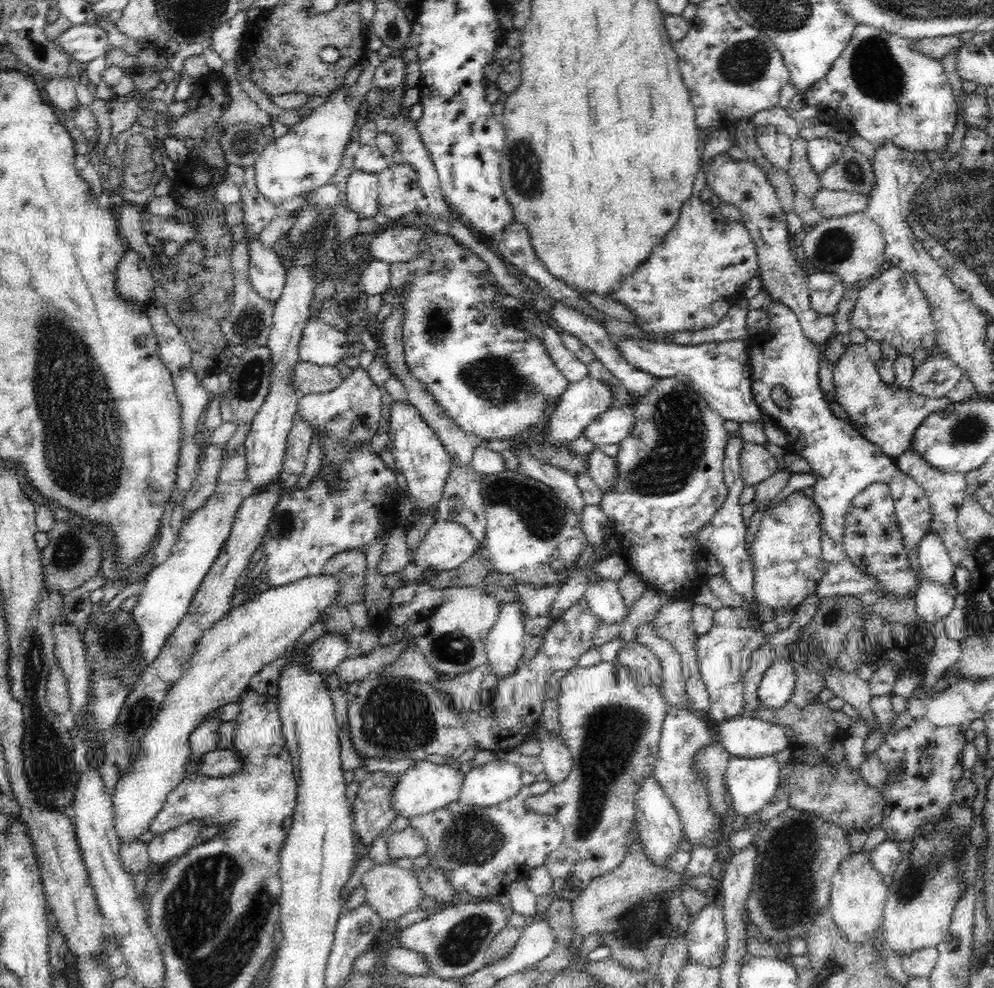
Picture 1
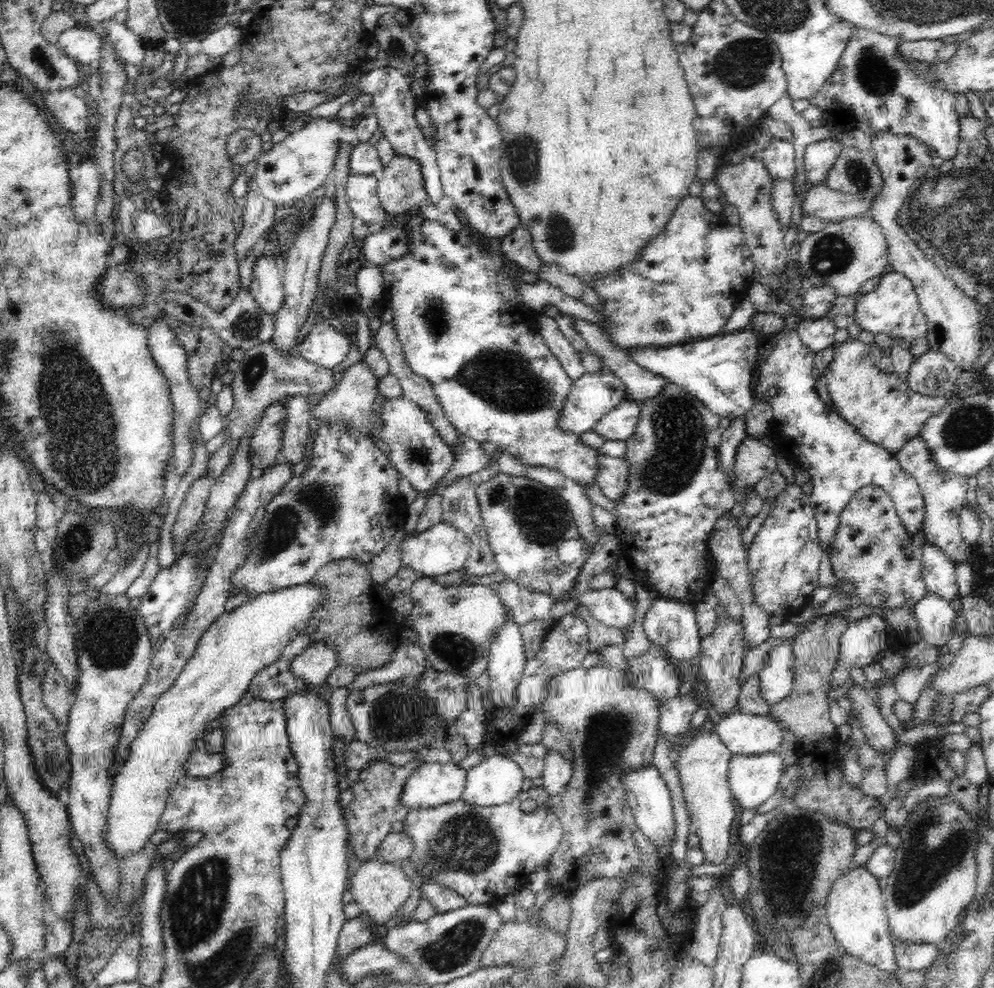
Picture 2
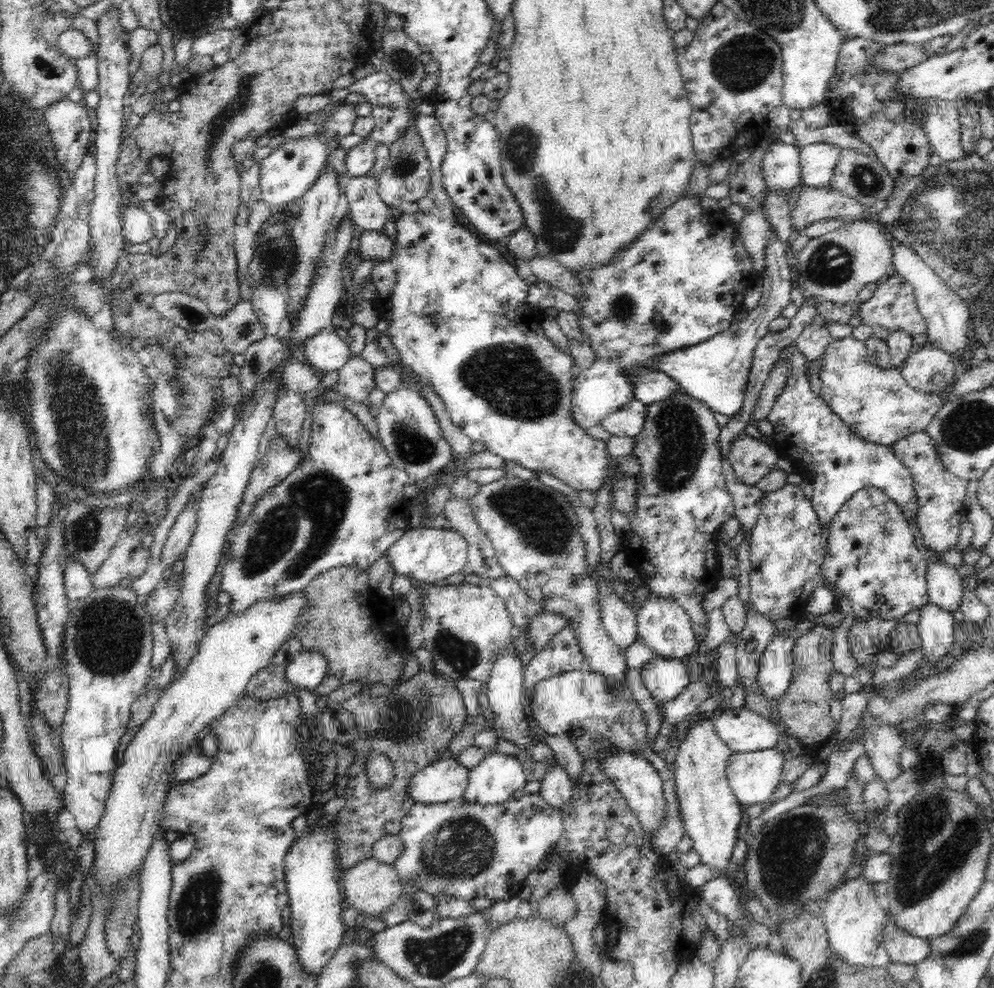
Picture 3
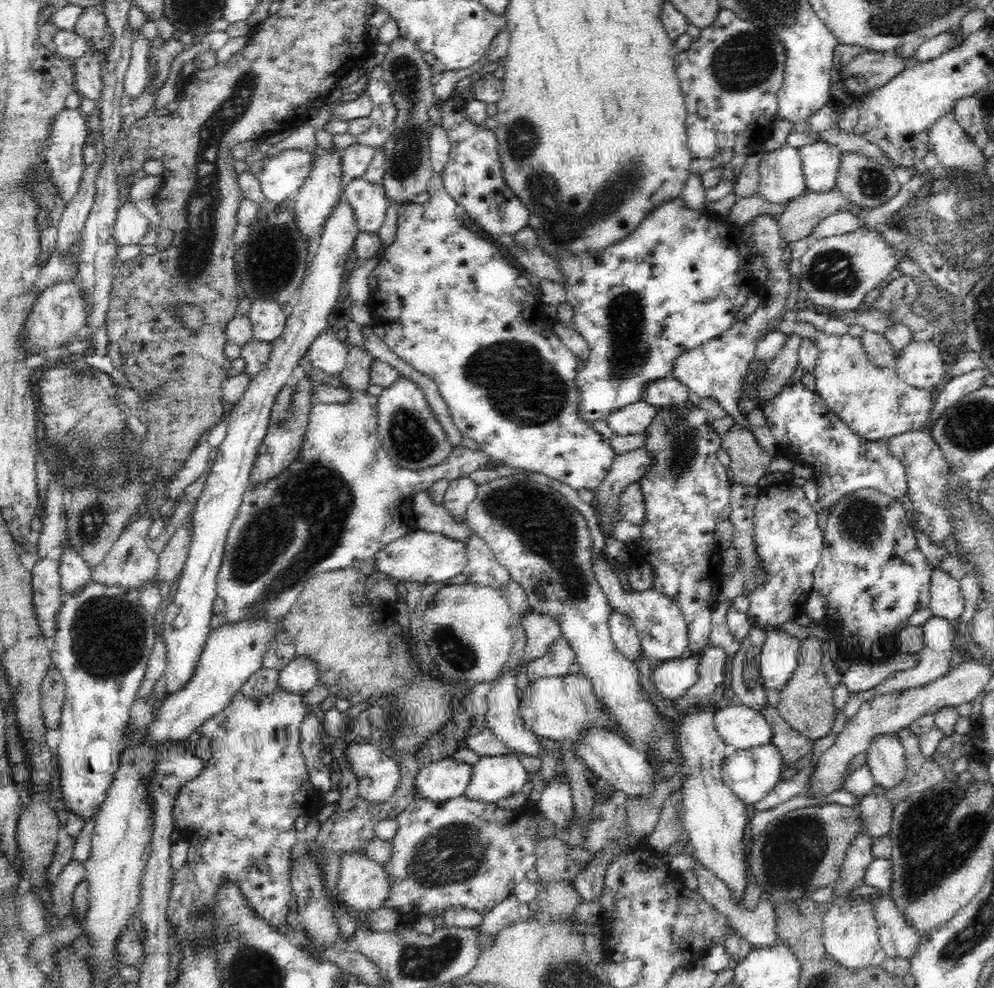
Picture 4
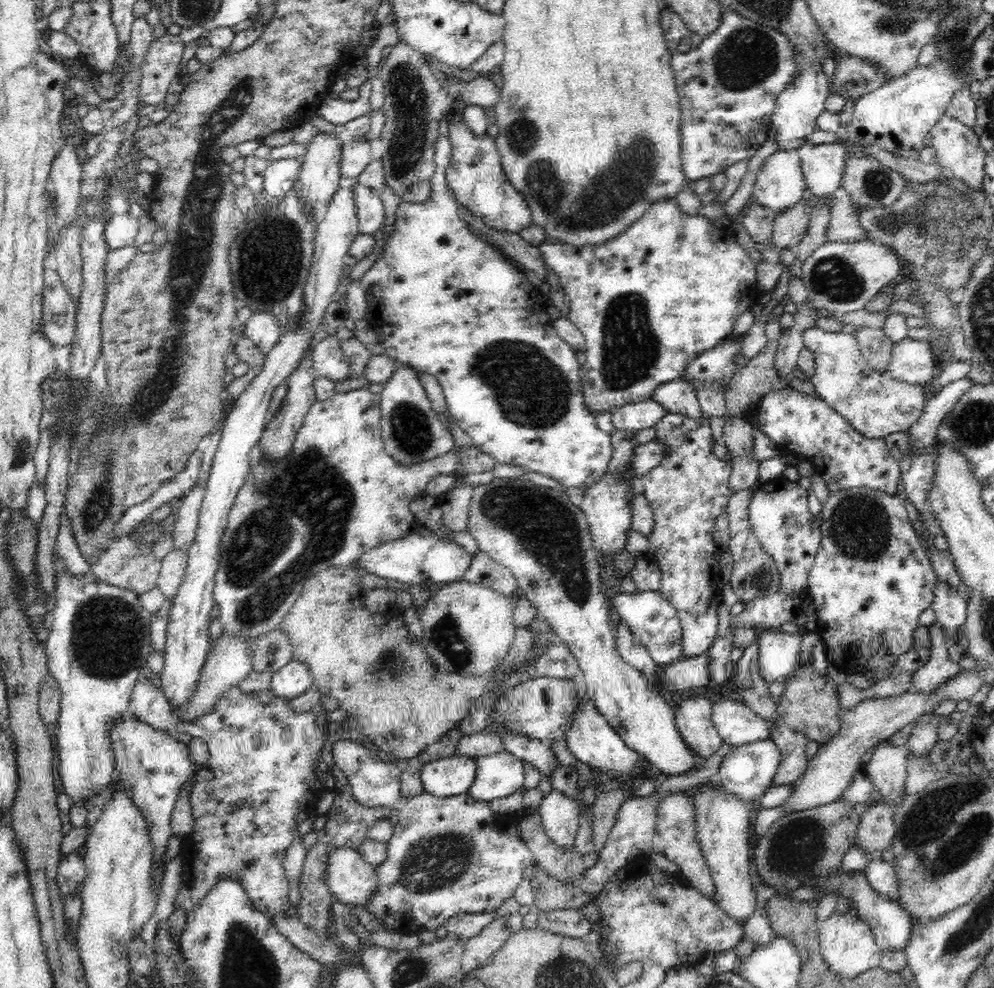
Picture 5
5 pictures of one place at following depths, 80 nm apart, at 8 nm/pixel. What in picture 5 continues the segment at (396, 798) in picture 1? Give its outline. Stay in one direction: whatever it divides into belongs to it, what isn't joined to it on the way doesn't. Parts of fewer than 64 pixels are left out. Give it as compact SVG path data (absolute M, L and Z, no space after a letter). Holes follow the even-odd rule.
M455 754L427 762L420 780L428 794L438 798L454 797L467 792L474 782L476 769L476 757Z

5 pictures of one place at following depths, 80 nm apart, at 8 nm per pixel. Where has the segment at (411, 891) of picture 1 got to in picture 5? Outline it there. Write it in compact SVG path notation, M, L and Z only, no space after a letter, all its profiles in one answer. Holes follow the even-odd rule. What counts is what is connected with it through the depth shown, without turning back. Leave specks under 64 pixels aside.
M334 848L326 868L326 883L332 898L353 906L366 906L378 888L377 867L365 862L353 848Z

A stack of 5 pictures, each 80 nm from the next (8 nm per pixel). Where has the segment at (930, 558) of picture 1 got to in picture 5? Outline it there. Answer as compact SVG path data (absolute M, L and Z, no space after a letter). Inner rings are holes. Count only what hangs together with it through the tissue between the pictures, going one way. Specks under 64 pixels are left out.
M938 581L931 608L936 613L935 623L944 628L949 648L957 644L955 642L961 627L965 626L967 620L967 601L956 587Z

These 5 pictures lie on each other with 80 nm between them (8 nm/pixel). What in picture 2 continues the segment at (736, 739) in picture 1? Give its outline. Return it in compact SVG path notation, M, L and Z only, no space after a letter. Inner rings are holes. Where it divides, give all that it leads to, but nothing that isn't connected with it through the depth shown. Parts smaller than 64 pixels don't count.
M747 711L730 712L714 720L713 728L733 755L776 752L784 742L781 726Z

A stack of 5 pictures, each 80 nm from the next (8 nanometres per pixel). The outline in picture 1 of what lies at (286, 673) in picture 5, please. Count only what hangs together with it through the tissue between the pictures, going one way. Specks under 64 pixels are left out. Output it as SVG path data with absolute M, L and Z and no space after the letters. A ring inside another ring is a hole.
M327 634L311 642L307 653L309 668L322 675L330 675L345 660L348 659L349 643L341 634Z

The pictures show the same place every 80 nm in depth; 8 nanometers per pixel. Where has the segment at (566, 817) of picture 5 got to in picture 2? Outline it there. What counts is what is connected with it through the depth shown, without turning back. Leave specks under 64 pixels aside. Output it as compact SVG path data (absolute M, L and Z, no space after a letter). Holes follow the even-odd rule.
M548 749L548 754L543 759L543 784L548 796L564 792L573 773L573 764L568 757L554 749Z

